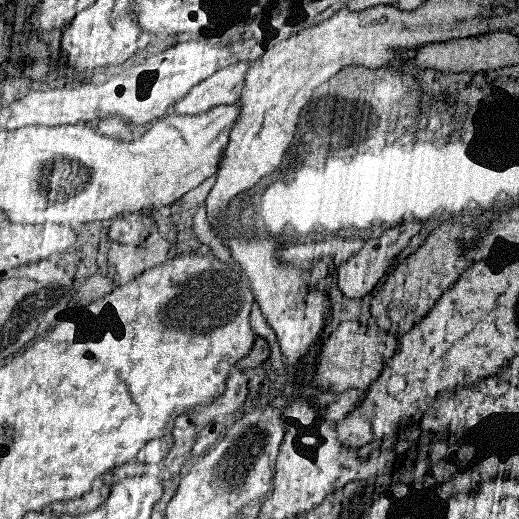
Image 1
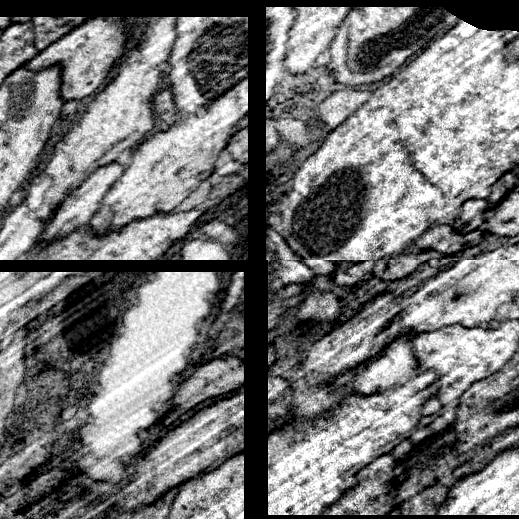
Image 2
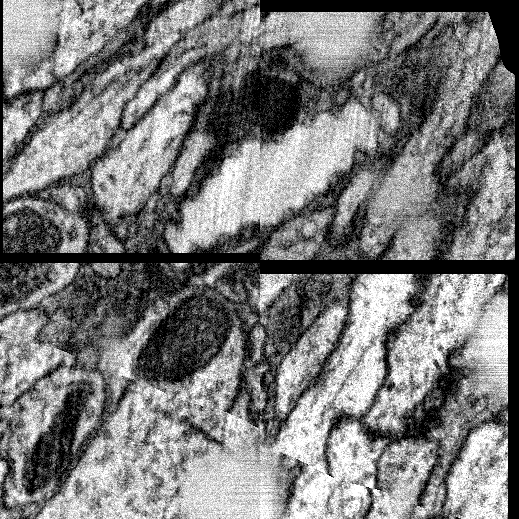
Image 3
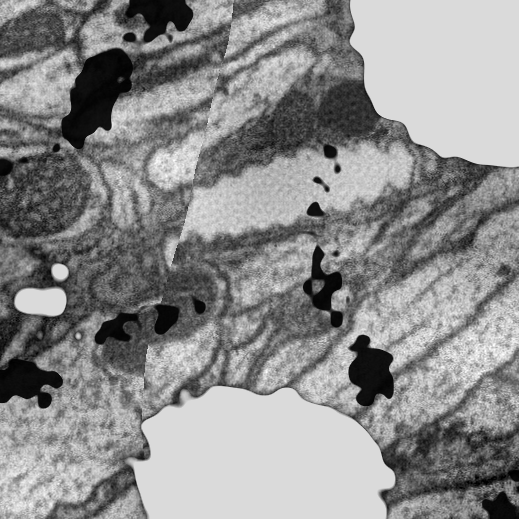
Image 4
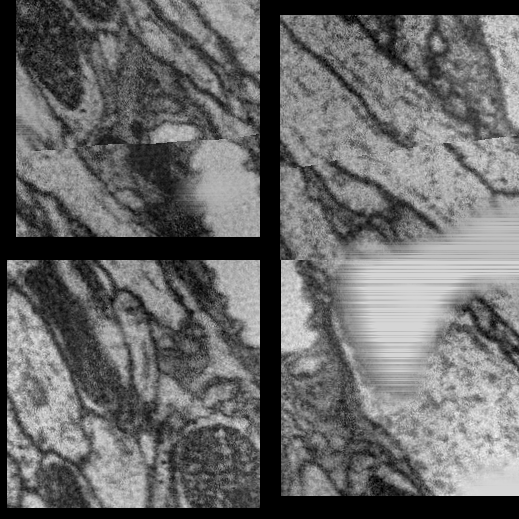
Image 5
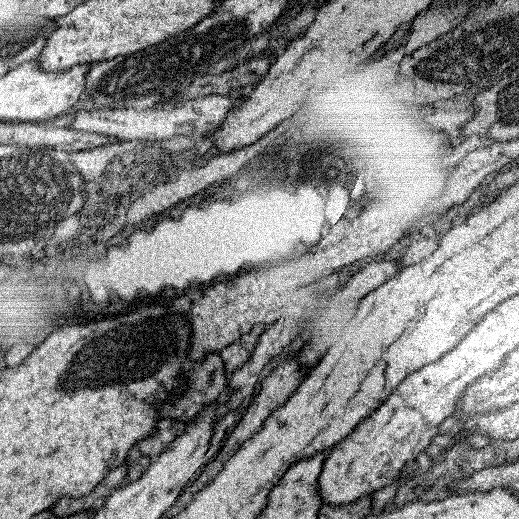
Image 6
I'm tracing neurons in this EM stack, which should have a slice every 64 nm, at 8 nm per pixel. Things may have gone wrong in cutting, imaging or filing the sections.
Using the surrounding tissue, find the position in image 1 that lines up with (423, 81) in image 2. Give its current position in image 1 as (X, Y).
(40, 365)

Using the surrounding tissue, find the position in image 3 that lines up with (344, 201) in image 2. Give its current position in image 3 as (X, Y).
(185, 344)

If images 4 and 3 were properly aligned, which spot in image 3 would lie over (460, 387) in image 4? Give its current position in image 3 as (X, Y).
(467, 327)

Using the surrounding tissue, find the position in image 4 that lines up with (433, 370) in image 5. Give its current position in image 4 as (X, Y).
(109, 397)

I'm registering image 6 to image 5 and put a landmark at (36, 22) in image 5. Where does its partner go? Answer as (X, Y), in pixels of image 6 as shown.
(504, 44)

